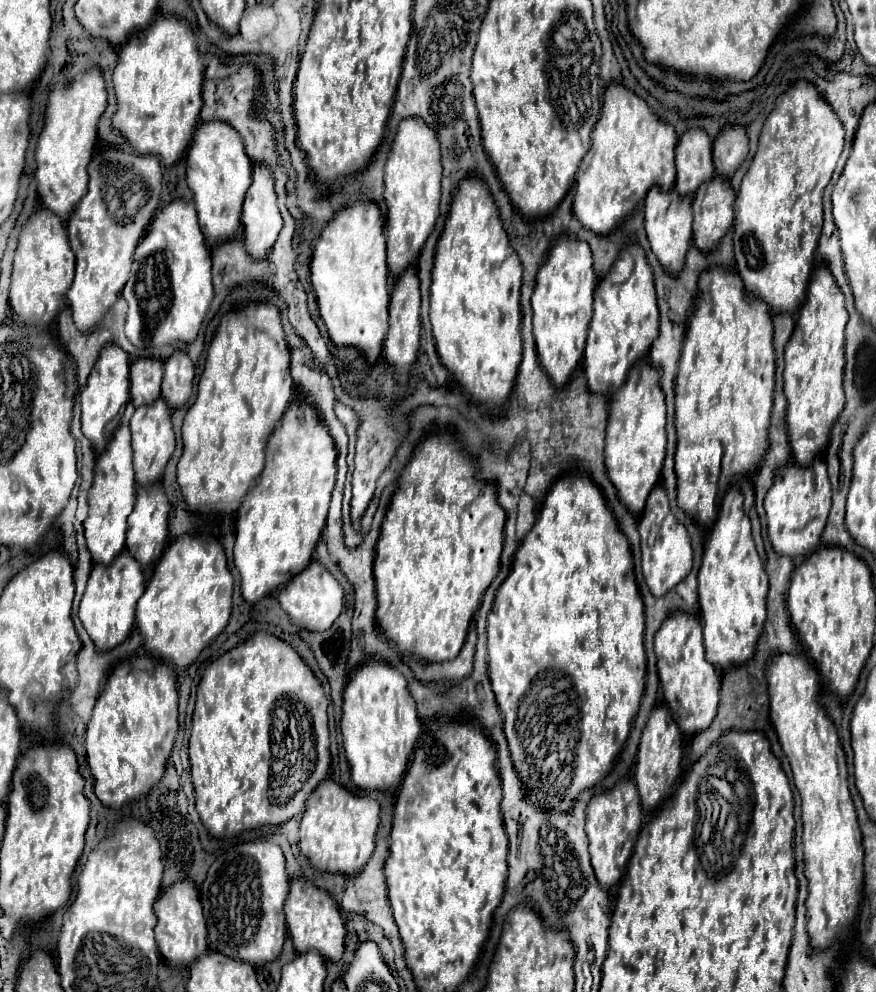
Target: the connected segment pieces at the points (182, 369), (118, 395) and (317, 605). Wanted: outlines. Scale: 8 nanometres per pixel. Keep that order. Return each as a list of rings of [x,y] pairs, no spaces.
[[[178,350],[164,362],[164,382],[162,382],[162,398],[170,408],[180,408],[192,394],[194,382],[194,362],[186,352]]]
[[[108,344],[100,352],[100,358],[92,370],[92,376],[88,378],[84,392],[80,392],[82,432],[84,436],[88,436],[88,440],[92,440],[94,450],[104,450],[108,442],[106,426],[114,420],[120,408],[128,404],[128,400],[130,400],[130,358],[120,346]]]
[[[312,560],[308,564],[308,568],[304,568],[304,572],[300,572],[298,576],[294,576],[280,592],[278,592],[278,600],[280,606],[286,614],[290,614],[292,624],[300,626],[300,628],[308,628],[308,630],[326,630],[332,626],[332,622],[340,616],[342,612],[342,586],[338,584],[338,580],[316,560]]]

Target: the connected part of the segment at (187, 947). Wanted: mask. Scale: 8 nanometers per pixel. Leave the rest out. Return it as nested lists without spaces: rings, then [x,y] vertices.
[[[178,880],[176,884],[172,884],[166,890],[162,890],[162,894],[158,896],[158,900],[154,904],[154,914],[158,918],[156,928],[154,928],[158,948],[160,948],[162,956],[172,966],[190,964],[190,962],[194,962],[198,956],[202,956],[208,950],[208,944],[206,944],[206,936],[208,936],[206,922],[204,922],[204,916],[202,916],[198,890],[192,884],[192,880]]]

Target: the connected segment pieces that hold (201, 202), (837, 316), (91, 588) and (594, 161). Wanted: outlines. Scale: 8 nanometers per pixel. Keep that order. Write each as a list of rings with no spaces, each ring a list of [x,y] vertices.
[[[218,120],[200,122],[188,148],[186,176],[194,194],[200,230],[204,232],[208,246],[216,246],[226,238],[236,236],[242,228],[240,212],[244,194],[252,182],[252,162],[244,150],[242,136],[230,124],[222,124]]]
[[[822,262],[808,282],[806,300],[800,306],[796,328],[784,350],[784,394],[788,400],[786,422],[792,456],[800,466],[808,466],[826,448],[830,428],[844,406],[842,374],[846,322],[848,312],[844,296],[836,286],[828,264]]]
[[[122,550],[120,556],[116,556],[114,562],[108,566],[94,564],[86,584],[86,592],[80,602],[78,618],[98,650],[112,650],[114,646],[126,640],[126,636],[132,632],[134,610],[142,592],[144,592],[142,566],[140,562],[132,560],[132,556],[126,550]]]
[[[608,84],[600,118],[592,130],[592,146],[576,172],[574,214],[580,224],[594,234],[608,234],[618,220],[630,214],[646,196],[648,188],[672,188],[676,168],[674,150],[678,136],[662,122],[652,108],[624,84]]]

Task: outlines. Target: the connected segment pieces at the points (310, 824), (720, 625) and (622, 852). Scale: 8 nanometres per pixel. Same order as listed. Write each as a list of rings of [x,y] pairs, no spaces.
[[[324,780],[306,800],[306,810],[300,822],[300,850],[308,856],[310,864],[320,870],[340,872],[346,876],[356,874],[374,852],[374,836],[380,824],[378,802],[358,798],[332,780]]]
[[[732,486],[726,490],[716,522],[712,524],[710,536],[704,544],[702,566],[698,572],[698,600],[704,618],[704,646],[710,664],[728,668],[730,664],[740,664],[752,658],[754,646],[758,642],[758,636],[766,620],[766,594],[768,594],[768,576],[750,534],[750,518],[744,512],[744,496],[736,486]]]
[[[620,780],[610,792],[602,796],[594,796],[586,808],[586,836],[590,844],[590,858],[596,878],[602,888],[608,890],[620,882],[626,872],[626,864],[632,856],[632,848],[636,844],[636,836],[642,824],[642,804],[636,792],[636,784],[632,780]]]

